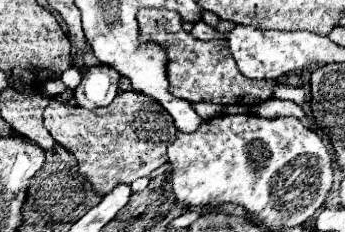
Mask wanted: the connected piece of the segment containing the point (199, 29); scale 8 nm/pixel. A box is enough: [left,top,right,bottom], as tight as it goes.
[190,21,216,41]

